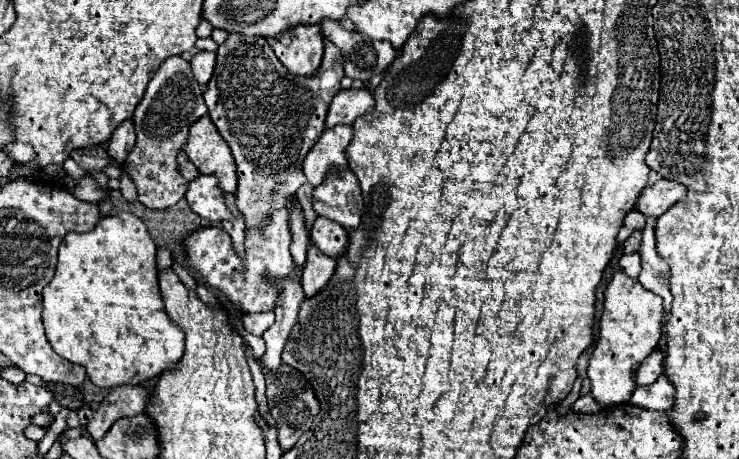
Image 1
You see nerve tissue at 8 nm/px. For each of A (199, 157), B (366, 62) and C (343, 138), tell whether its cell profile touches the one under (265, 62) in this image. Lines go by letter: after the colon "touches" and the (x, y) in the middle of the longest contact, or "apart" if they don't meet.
A: touches (229, 148)
B: touches (340, 51)
C: touches (308, 152)

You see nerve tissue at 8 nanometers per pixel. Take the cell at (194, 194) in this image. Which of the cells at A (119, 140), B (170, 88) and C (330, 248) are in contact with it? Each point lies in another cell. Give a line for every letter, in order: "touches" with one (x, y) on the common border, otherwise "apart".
A: apart
B: touches (186, 189)
C: apart

